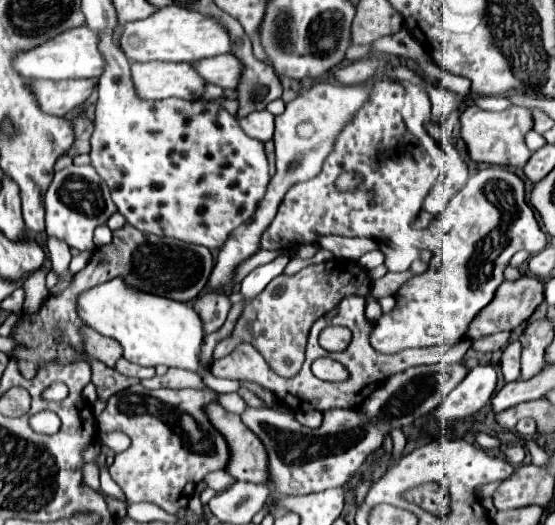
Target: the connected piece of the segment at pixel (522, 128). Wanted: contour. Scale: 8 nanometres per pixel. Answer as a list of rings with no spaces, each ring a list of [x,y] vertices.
[[[467,106],[461,112],[459,122],[461,122],[461,138],[467,144],[471,160],[497,164],[497,166],[509,166],[509,168],[523,168],[527,160],[531,158],[531,150],[525,144],[525,134],[533,130],[531,110],[511,106],[501,112],[489,112],[477,106]]]

